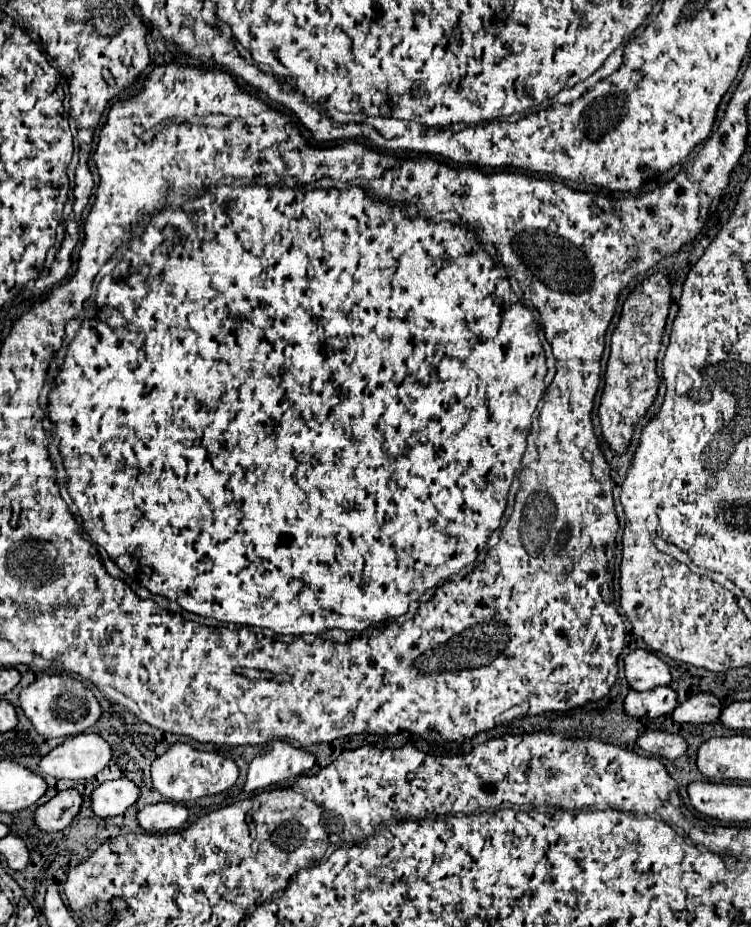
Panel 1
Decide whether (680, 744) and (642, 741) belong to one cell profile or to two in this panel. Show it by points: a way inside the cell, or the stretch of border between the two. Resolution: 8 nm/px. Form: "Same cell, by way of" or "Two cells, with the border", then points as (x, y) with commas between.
Same cell, by way of (674, 749)

